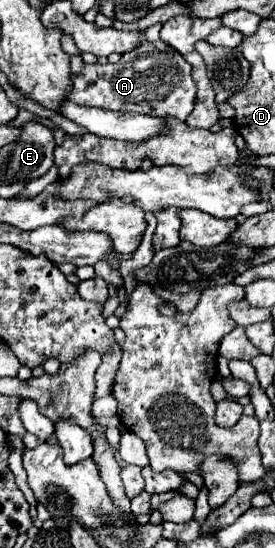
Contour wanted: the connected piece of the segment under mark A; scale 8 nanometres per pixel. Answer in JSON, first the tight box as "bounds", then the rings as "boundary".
{"bounds":[70,24,196,120],"boundary":[[[160,24],[146,28],[146,40],[134,50],[126,52],[116,64],[84,66],[84,74],[72,76],[74,90],[70,92],[70,102],[114,112],[142,112],[186,120],[196,98],[196,86],[190,74],[192,68],[186,64],[180,52],[160,40],[160,28]]]}

